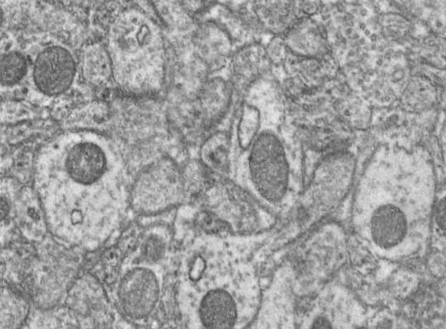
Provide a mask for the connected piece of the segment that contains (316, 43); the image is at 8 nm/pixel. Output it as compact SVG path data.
M302 17L294 27L284 35L289 51L300 58L320 58L328 53L322 27L309 17Z

